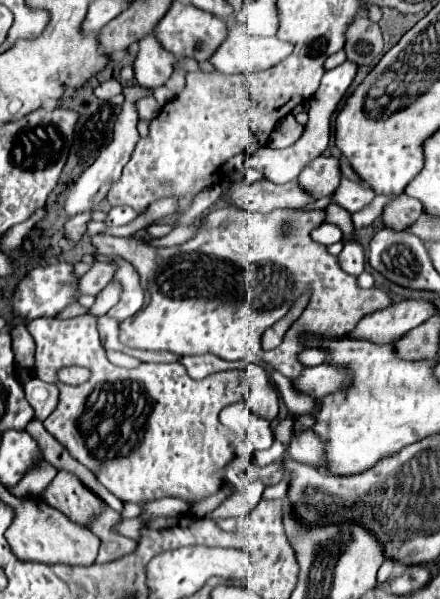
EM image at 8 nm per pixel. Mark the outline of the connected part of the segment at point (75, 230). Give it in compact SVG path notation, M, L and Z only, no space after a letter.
M84 211L84 213L78 213L76 217L68 219L68 223L64 225L64 235L70 239L70 243L76 245L76 241L84 235L90 217L92 217L92 211Z

